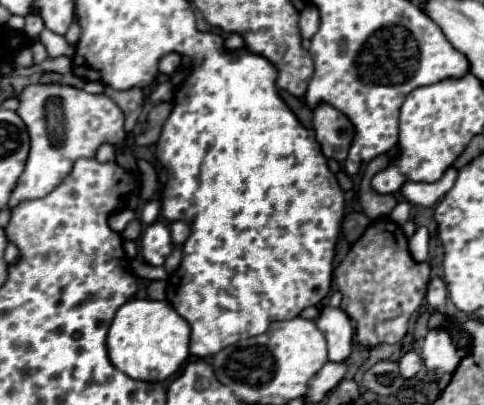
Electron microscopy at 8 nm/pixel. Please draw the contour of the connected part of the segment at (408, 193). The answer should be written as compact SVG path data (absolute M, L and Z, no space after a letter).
M450 167L436 183L412 183L412 181L406 181L402 185L400 193L410 203L416 203L416 205L422 205L422 207L432 207L444 197L444 193L452 187L454 181L456 181L456 169Z

